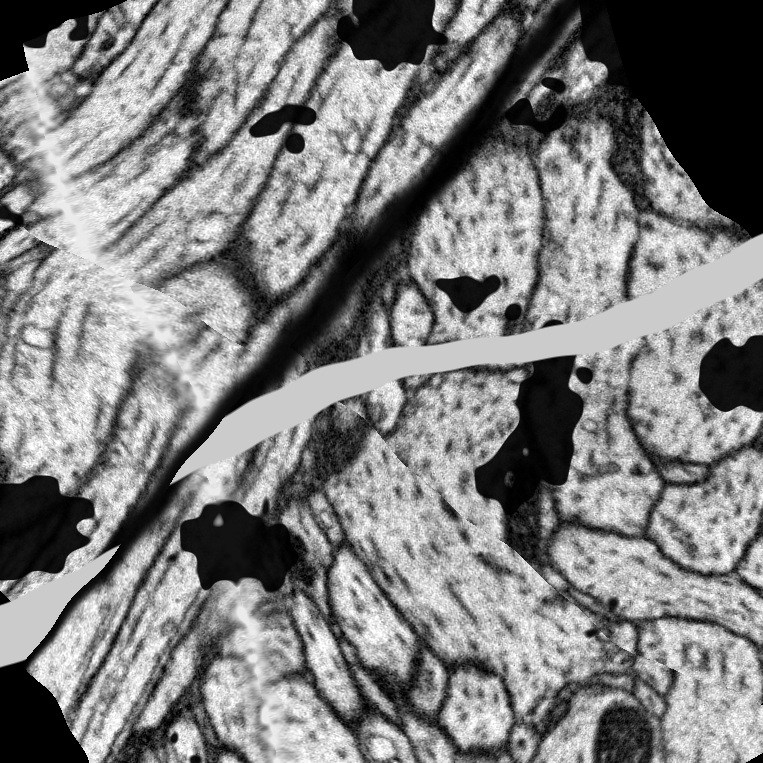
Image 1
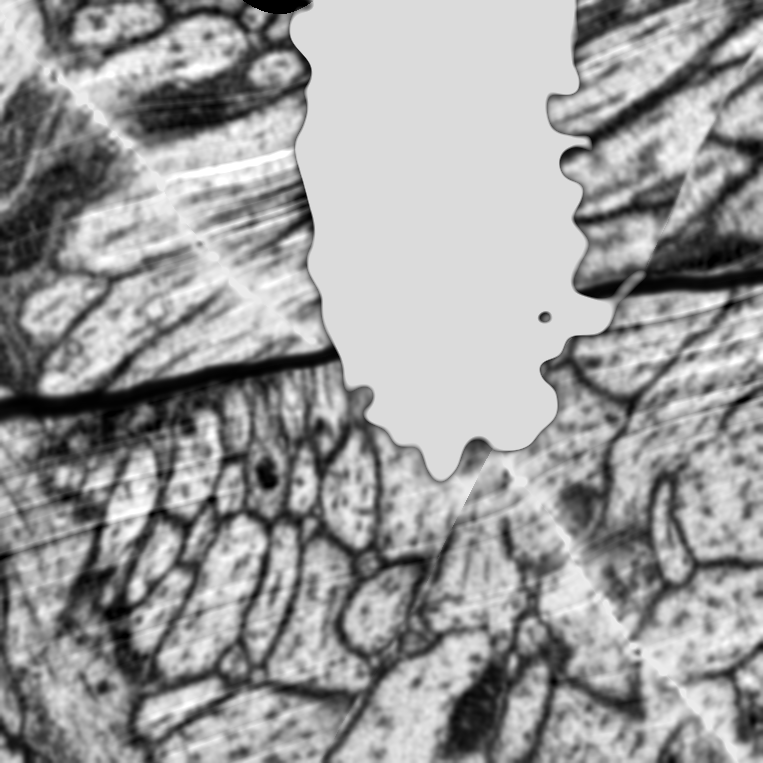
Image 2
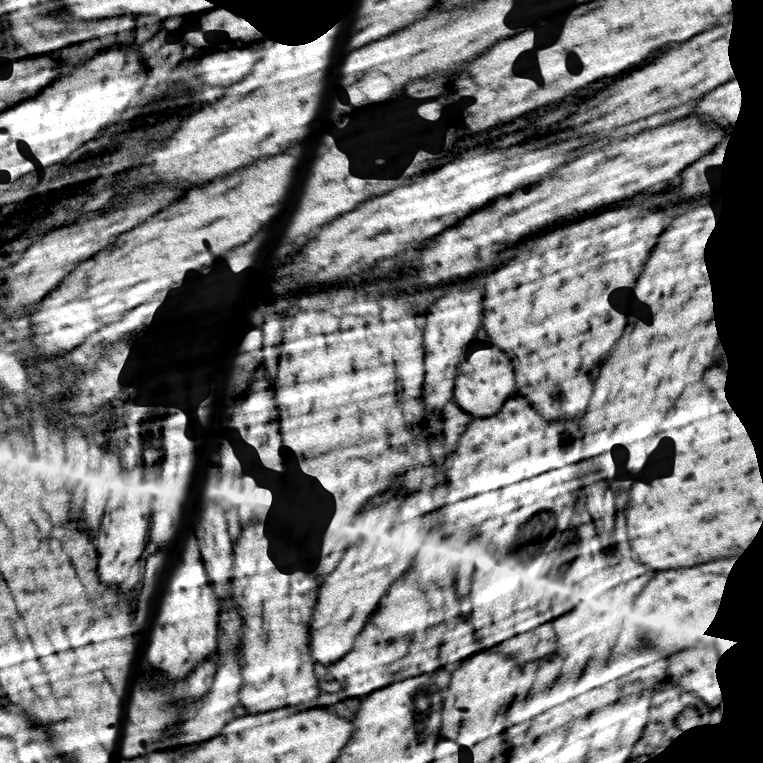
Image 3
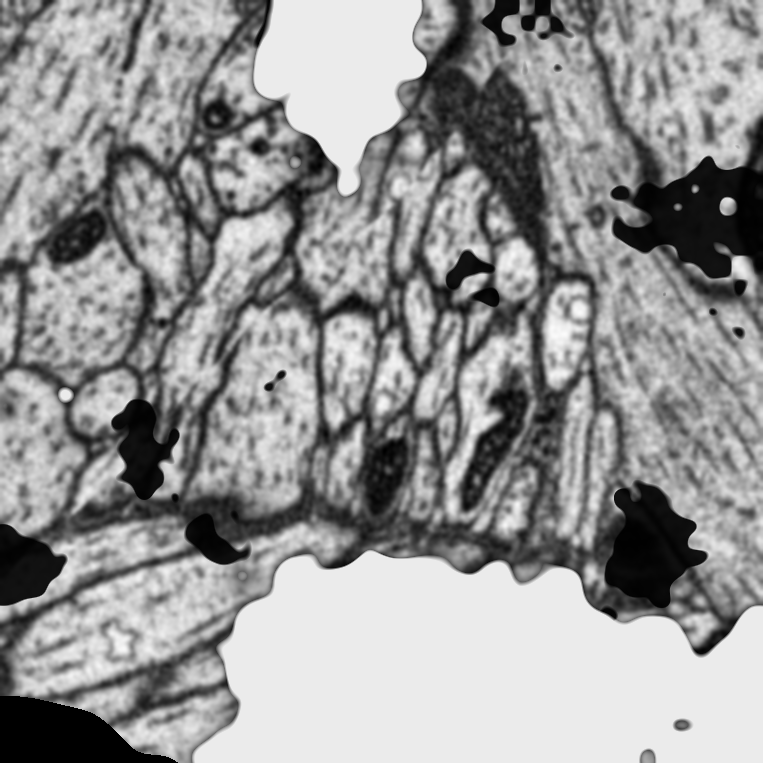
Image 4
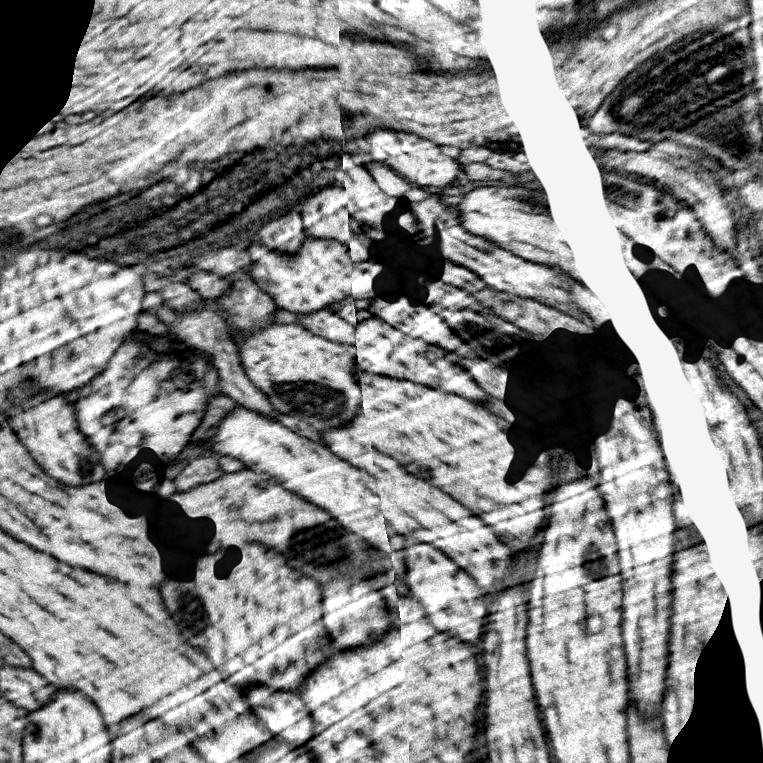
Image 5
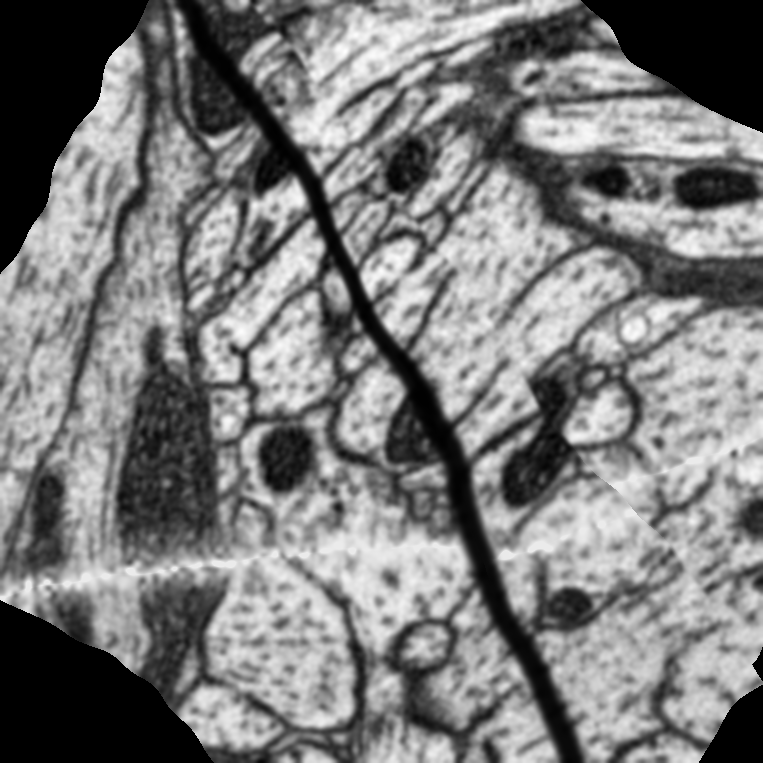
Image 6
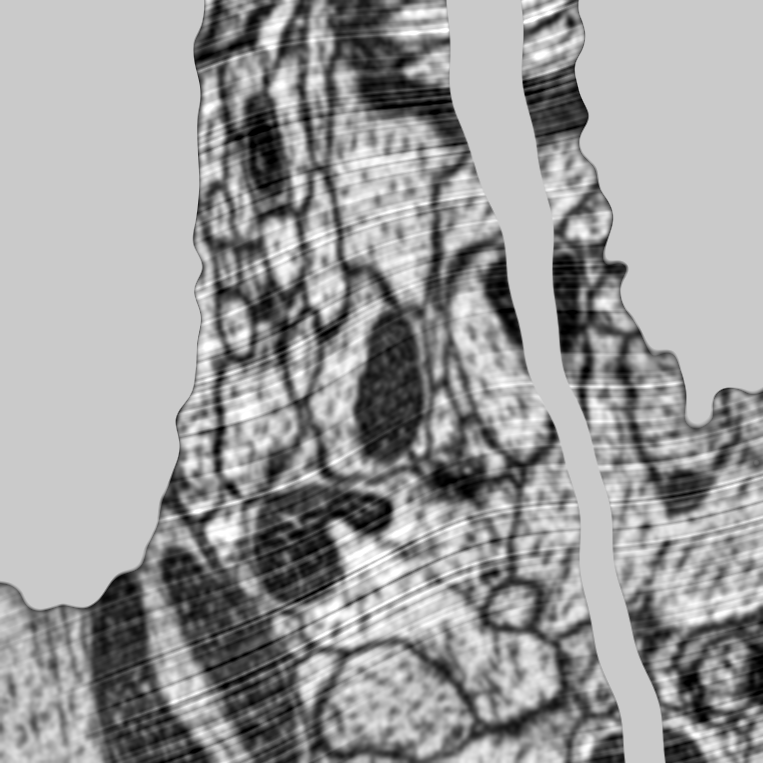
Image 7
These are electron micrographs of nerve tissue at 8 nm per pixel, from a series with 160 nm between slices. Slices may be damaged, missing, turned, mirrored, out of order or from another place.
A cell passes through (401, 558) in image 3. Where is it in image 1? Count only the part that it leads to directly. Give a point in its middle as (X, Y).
(478, 715)

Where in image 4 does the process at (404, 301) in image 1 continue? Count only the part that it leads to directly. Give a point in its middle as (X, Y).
(106, 404)

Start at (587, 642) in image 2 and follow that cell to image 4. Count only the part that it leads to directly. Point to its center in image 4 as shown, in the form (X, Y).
(148, 220)

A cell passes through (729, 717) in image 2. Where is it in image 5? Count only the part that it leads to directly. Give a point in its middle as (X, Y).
(24, 687)

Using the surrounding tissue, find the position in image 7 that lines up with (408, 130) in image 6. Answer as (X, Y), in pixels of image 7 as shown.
(248, 167)

